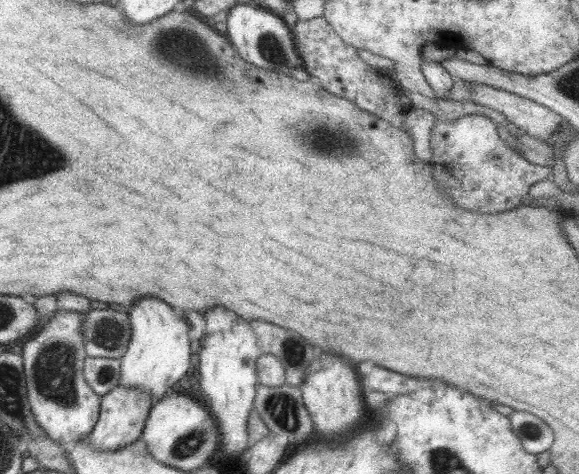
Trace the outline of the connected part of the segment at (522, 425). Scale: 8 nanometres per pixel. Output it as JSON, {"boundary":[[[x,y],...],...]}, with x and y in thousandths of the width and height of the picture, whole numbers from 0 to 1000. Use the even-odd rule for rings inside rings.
{"boundary":[[[888,867],[879,878],[884,907],[910,956],[931,960],[957,932],[957,909],[931,880],[912,869]]]}

